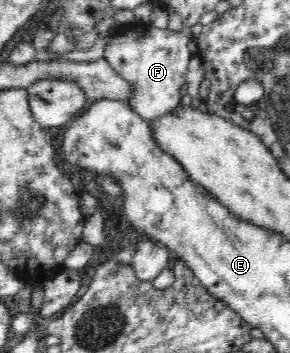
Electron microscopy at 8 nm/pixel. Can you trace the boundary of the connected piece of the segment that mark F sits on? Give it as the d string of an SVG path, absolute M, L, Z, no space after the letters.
M138 22L120 25L105 44L103 58L112 71L130 83L131 94L120 101L129 104L142 119L150 121L181 104L180 88L186 82L188 62L193 57L188 49L190 38L180 30L158 28L152 23Z

